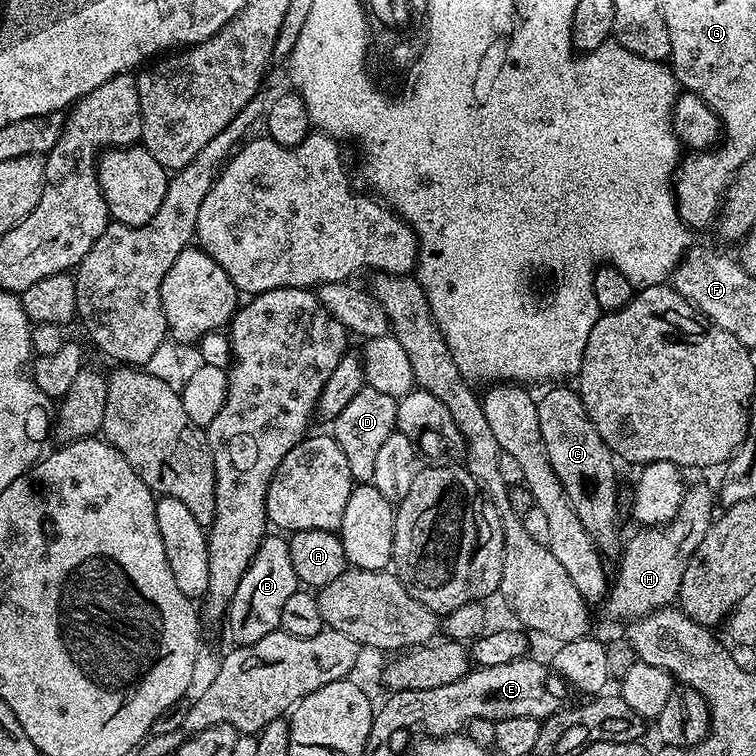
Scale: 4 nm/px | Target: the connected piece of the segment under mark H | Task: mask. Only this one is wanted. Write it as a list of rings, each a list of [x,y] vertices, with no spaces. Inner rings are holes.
[[[692,484],[684,493],[678,512],[668,524],[660,527],[641,527],[632,537],[627,537],[618,557],[620,573],[615,573],[606,597],[608,612],[616,620],[631,622],[642,616],[649,616],[659,608],[667,608],[677,603],[682,586],[682,574],[698,550],[706,530],[710,530],[714,519],[714,488],[708,484]]]

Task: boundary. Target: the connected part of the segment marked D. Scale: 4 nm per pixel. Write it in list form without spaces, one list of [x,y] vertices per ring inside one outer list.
[[[363,387],[349,404],[342,409],[330,424],[330,435],[338,442],[342,454],[346,454],[346,462],[350,462],[350,474],[356,484],[371,484],[374,478],[374,461],[378,459],[378,449],[386,443],[386,438],[397,431],[396,415],[398,414],[397,397],[382,394],[382,390]]]

